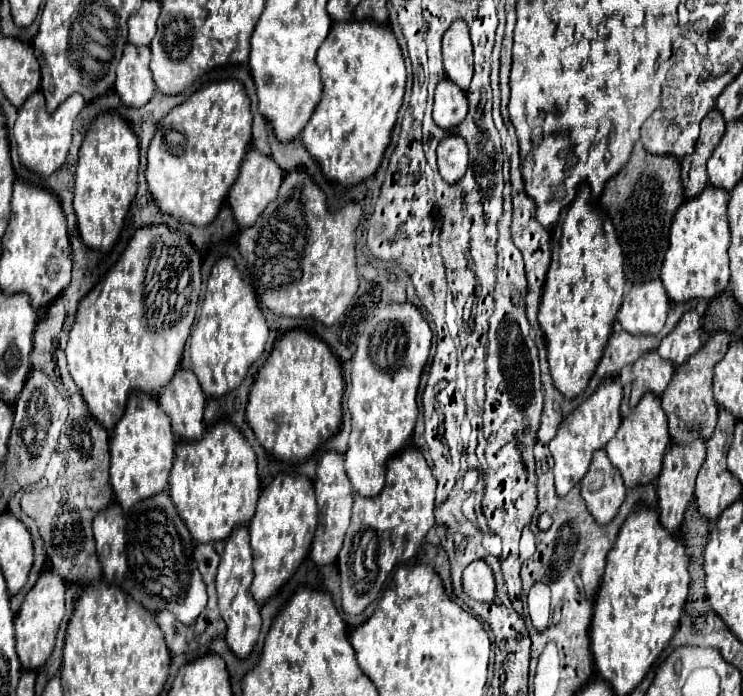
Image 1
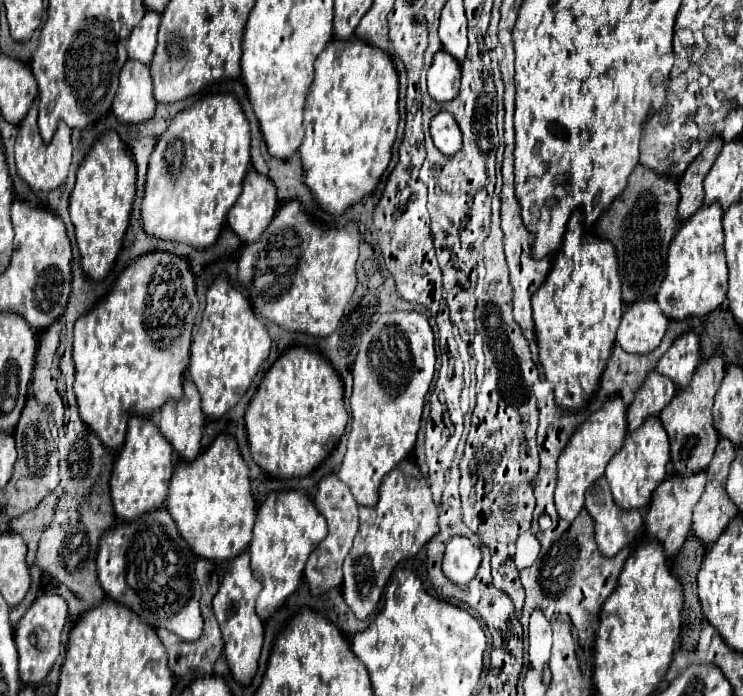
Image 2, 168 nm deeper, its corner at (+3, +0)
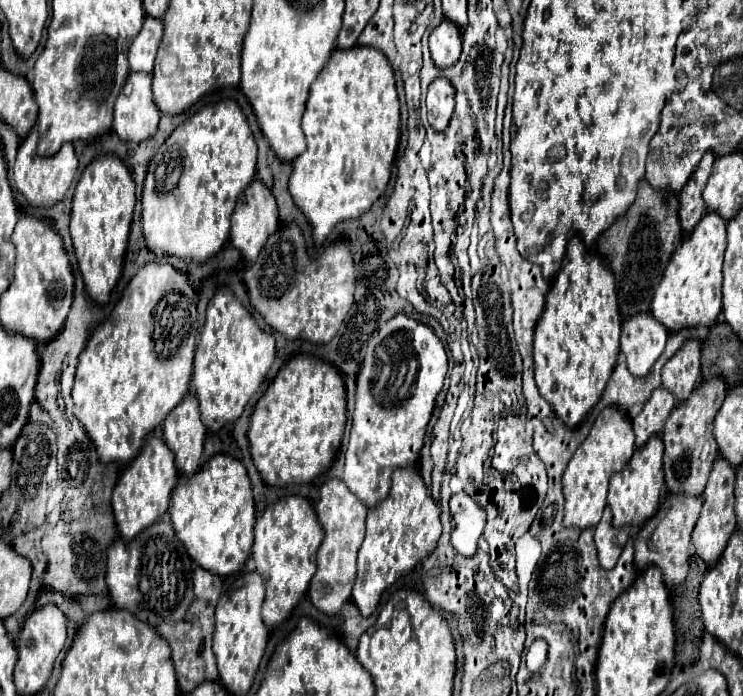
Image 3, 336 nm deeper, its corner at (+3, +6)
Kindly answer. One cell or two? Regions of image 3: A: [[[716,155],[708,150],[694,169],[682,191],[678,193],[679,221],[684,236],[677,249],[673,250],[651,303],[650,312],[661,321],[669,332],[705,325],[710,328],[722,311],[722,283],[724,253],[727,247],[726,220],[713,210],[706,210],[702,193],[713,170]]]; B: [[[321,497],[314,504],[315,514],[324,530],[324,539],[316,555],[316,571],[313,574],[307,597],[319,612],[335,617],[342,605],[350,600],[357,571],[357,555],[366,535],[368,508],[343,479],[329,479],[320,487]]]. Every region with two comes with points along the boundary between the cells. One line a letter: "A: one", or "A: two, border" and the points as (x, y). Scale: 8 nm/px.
A: two, border (706, 210), (693, 228), (684, 234)
B: one

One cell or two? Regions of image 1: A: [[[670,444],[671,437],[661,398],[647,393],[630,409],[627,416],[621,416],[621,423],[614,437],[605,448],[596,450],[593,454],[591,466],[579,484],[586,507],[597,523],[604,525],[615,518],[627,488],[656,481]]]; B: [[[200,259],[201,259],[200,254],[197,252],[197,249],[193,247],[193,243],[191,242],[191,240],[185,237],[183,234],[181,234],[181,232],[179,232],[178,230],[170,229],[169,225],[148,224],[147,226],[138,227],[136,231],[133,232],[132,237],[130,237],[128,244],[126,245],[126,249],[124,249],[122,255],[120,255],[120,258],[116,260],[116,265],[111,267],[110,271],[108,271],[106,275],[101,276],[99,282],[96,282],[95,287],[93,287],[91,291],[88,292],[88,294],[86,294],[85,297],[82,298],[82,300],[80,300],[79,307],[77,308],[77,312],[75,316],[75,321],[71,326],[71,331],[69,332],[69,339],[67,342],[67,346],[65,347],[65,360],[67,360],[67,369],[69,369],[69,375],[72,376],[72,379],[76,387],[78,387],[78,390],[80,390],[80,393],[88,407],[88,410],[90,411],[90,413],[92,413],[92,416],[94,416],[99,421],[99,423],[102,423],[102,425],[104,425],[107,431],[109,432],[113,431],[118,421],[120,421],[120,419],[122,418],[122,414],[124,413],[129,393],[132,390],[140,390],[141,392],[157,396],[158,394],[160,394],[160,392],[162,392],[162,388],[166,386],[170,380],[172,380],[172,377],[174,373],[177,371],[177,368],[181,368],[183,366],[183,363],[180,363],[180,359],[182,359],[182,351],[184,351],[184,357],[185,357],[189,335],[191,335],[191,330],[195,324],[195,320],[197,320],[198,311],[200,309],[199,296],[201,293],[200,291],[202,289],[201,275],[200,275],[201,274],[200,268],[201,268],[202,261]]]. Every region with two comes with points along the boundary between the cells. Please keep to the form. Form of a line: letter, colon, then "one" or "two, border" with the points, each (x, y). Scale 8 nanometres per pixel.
A: two, border (605, 448), (608, 460), (619, 472), (620, 478), (627, 487)
B: one

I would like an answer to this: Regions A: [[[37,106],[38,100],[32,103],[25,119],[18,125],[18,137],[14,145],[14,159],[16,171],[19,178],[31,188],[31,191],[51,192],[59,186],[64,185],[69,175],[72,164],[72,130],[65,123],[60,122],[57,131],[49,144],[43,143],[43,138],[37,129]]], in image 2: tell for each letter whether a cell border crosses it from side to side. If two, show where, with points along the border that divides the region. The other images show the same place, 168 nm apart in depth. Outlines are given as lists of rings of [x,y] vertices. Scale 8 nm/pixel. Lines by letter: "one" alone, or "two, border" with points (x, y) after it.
A: one

